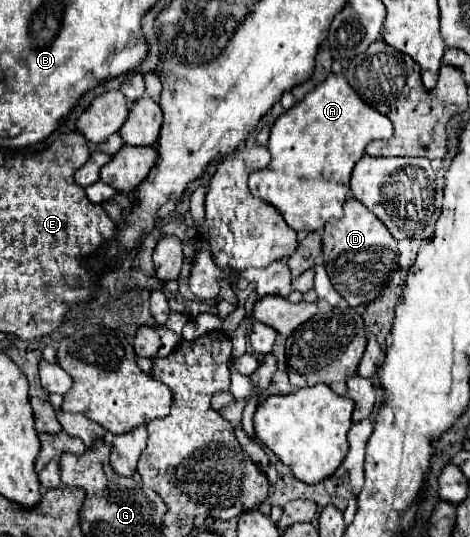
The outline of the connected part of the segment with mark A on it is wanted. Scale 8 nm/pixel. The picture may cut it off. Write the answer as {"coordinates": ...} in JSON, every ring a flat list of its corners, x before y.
{"coordinates":[[328,74,328,78,322,84,318,84,312,92,308,92,302,102,286,110,274,122,268,140,272,162,264,170,256,172,256,176,252,178,252,190,262,200,270,202,284,216,286,224,298,234,322,230,328,220,342,216,342,204,350,194,352,168,364,156,364,148,368,146,368,142,390,136,392,122,388,120,388,116,368,106,358,96,358,92,348,86,344,74]]}

